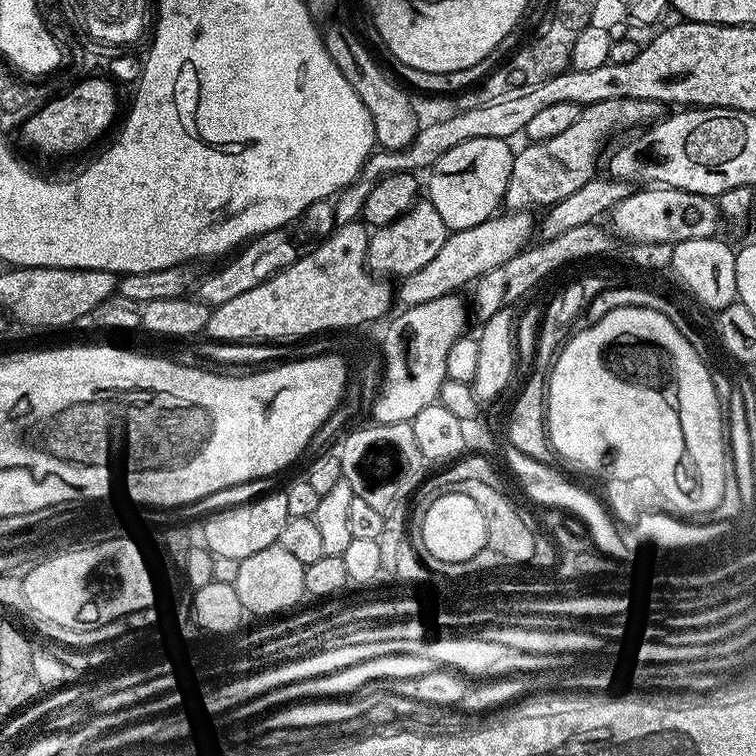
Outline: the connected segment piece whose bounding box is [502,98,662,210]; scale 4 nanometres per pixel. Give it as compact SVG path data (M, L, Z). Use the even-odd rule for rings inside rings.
M614 98L610 102L585 104L580 109L578 119L565 132L549 140L525 143L525 148L512 158L510 182L506 182L506 194L502 204L508 210L539 210L557 204L562 198L574 194L578 186L586 186L597 175L596 155L600 147L619 128L636 130L647 126L662 116L662 106L656 100L635 100L634 98Z

